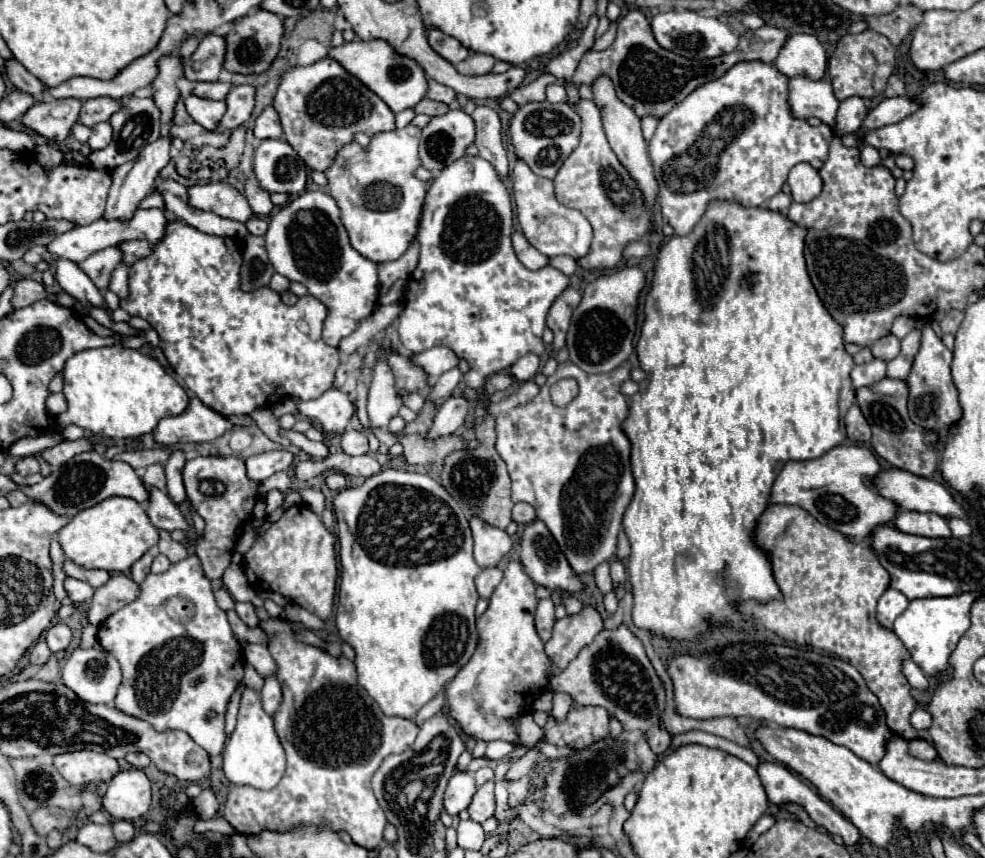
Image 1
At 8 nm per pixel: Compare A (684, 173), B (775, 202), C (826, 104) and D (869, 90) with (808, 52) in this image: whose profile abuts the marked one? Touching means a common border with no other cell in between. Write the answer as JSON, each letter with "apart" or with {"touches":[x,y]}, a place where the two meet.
{"A":{"touches":[779,70]},"B":"apart","C":{"touches":[806,76]},"D":{"touches":[827,65]}}

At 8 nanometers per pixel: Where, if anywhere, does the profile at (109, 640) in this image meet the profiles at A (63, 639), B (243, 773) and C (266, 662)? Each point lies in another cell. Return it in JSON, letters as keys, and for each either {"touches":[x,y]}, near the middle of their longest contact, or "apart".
{"A":"apart","B":{"touches":[224,746]},"C":{"touches":[243,655]}}

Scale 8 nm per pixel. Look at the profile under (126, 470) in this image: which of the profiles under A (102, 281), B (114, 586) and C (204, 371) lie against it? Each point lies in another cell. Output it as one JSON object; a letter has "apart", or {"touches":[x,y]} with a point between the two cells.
{"A":"apart","B":"apart","C":"apart"}

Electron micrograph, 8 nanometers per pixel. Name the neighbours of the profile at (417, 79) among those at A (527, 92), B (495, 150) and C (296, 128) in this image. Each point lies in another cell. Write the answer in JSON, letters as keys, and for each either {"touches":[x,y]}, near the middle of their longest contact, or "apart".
{"A":"apart","B":"apart","C":{"touches":[363,83]}}

